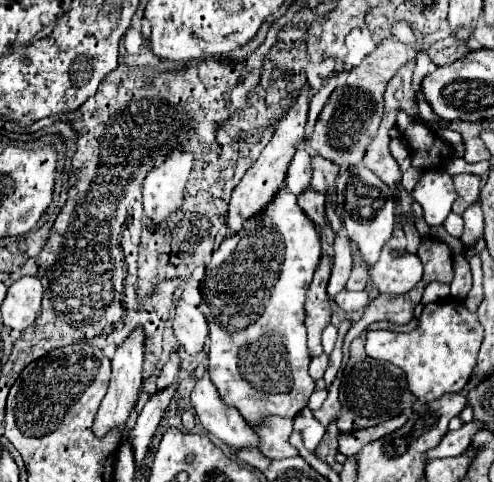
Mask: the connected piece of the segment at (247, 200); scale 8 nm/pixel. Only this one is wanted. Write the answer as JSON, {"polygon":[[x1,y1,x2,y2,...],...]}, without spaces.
{"polygon":[[305,86,305,92,301,92,301,96,297,98,297,104,293,104,293,108,285,114,285,120,281,120,277,132,273,134,271,142,263,148,257,162,245,172,241,182,233,188,233,194,231,194,231,200,229,200,229,210,227,210,227,226,229,226,231,236,235,236,243,228,245,220,255,218,257,214,261,214,275,200,277,192,281,188,285,188,287,170,289,170,289,164,293,160,293,154,297,152,297,144,301,144,305,140,305,122,307,122,307,110,309,110,309,90,311,88]]}

